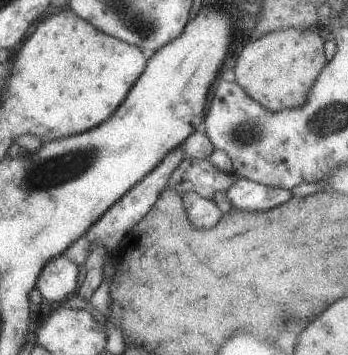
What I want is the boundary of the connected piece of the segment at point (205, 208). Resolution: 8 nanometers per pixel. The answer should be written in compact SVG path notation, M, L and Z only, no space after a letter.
M193 192L180 194L186 217L198 230L209 229L221 219L221 210L211 198L204 198Z

